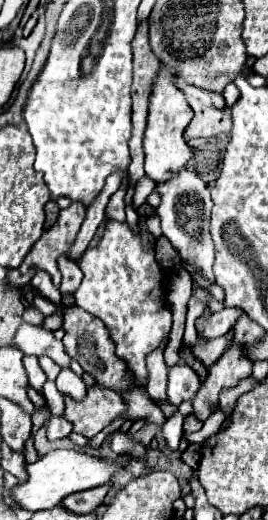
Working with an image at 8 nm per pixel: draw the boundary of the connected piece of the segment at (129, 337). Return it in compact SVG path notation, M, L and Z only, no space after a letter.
M108 221L106 229L98 241L96 247L88 249L80 259L80 269L84 273L84 279L80 287L76 289L76 305L92 313L94 317L102 319L104 325L110 331L112 341L116 343L116 355L126 361L126 367L130 375L134 377L134 383L128 391L122 393L122 399L126 403L124 415L116 417L108 429L98 433L94 439L90 439L90 447L100 449L102 441L112 433L118 431L126 421L140 421L162 425L166 421L164 411L150 399L146 391L148 383L148 369L146 369L146 355L156 351L164 341L170 337L172 329L172 313L166 299L166 283L170 271L164 269L154 255L154 247L144 249L140 233L134 233L128 223L120 221Z

